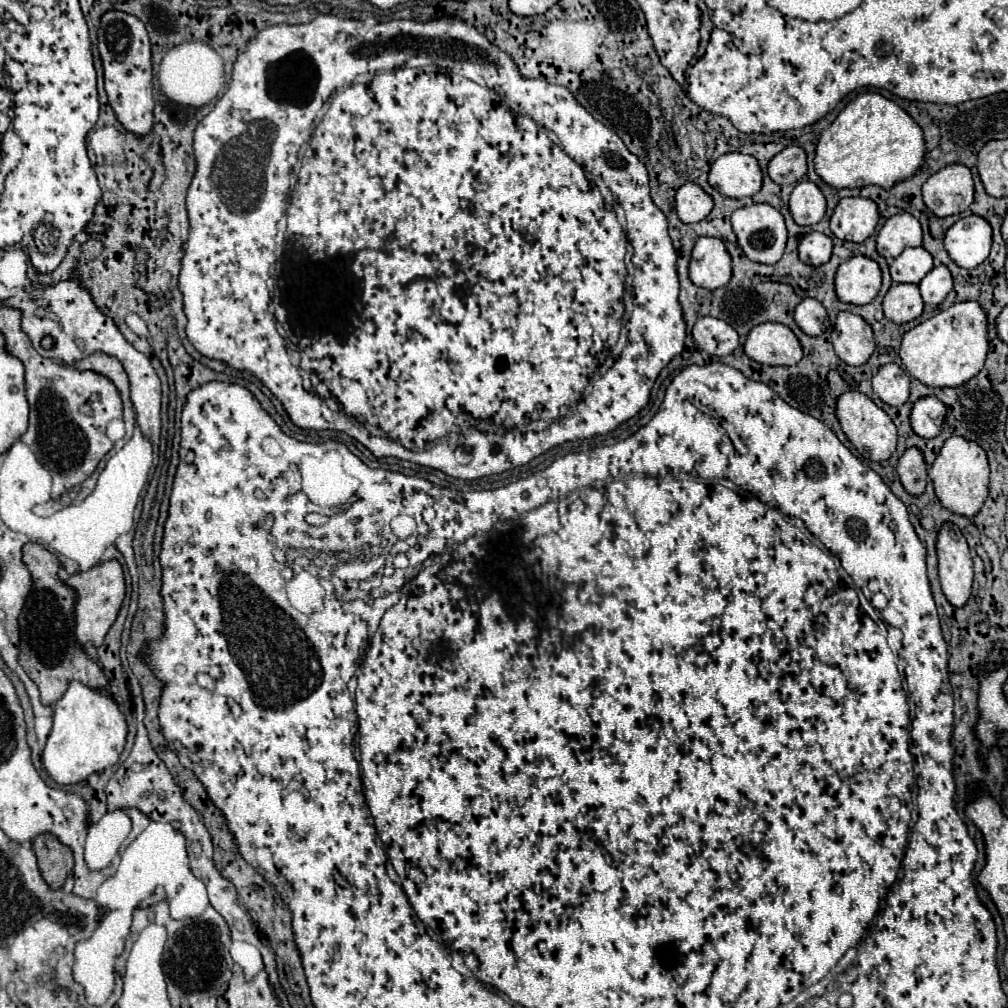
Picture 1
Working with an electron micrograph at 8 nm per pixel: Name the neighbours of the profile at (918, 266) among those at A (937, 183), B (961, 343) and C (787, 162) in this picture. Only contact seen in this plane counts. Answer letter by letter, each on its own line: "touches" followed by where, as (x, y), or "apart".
A: apart
B: apart
C: apart

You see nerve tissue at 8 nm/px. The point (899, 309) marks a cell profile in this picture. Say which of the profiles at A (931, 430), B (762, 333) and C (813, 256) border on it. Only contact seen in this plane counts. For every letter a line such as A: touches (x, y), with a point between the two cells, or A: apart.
A: apart
B: apart
C: apart

